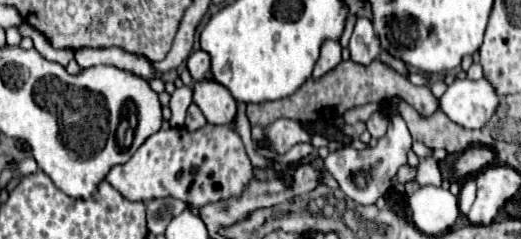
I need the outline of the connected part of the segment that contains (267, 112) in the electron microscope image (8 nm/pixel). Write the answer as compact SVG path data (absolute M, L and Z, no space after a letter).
M351 60L341 62L337 68L327 72L323 78L313 80L309 78L295 94L283 100L273 102L259 102L259 104L247 104L247 116L251 120L251 126L267 126L279 116L291 118L297 122L315 122L315 120L327 120L341 116L345 110L369 104L373 100L387 100L391 96L401 96L405 102L409 102L421 116L431 116L439 110L439 100L433 96L429 86L413 86L407 78L397 74L393 68L385 66L383 62L375 60L367 68L361 64L355 64Z

